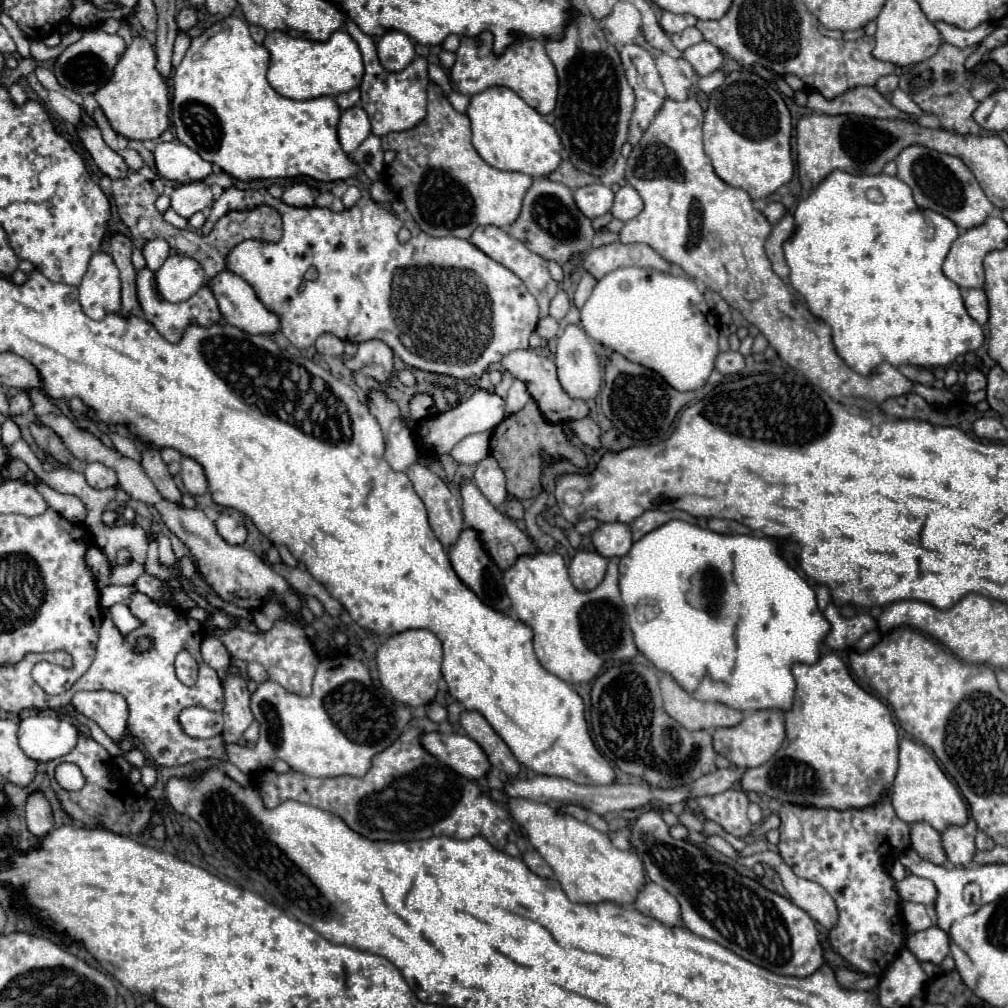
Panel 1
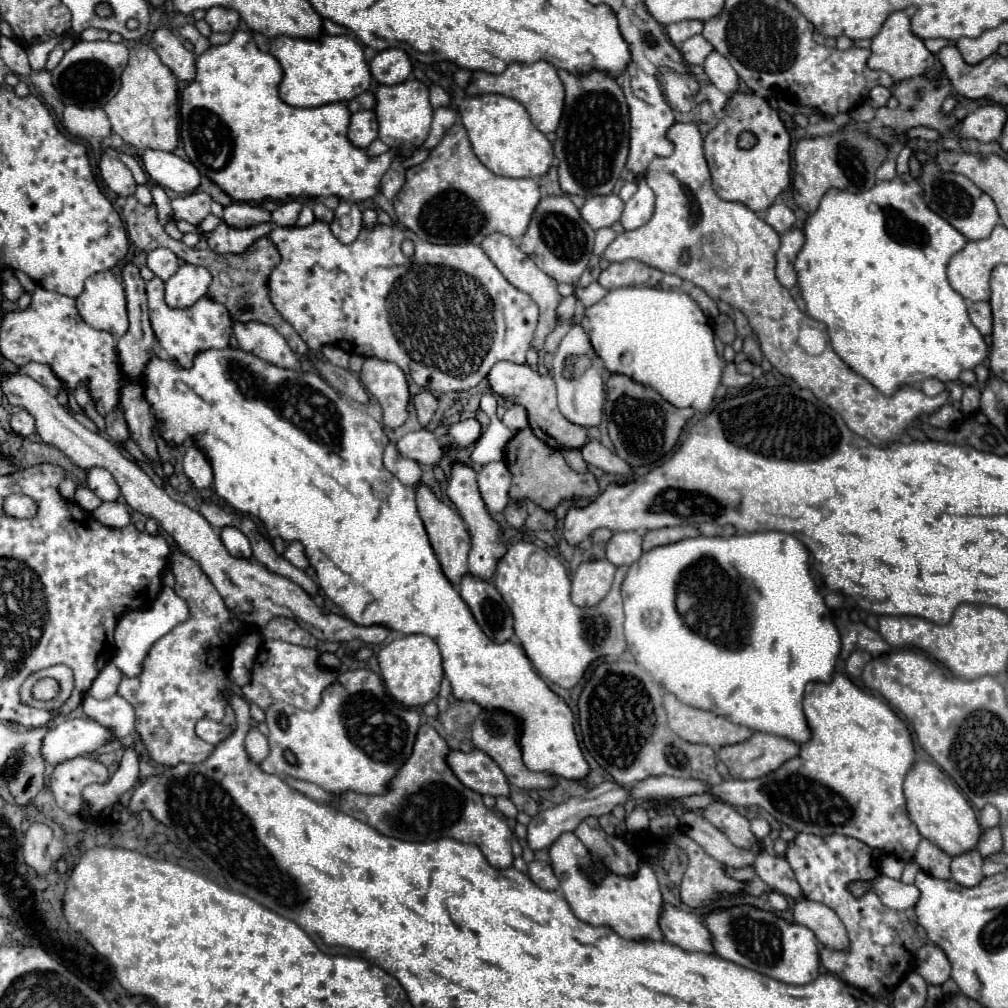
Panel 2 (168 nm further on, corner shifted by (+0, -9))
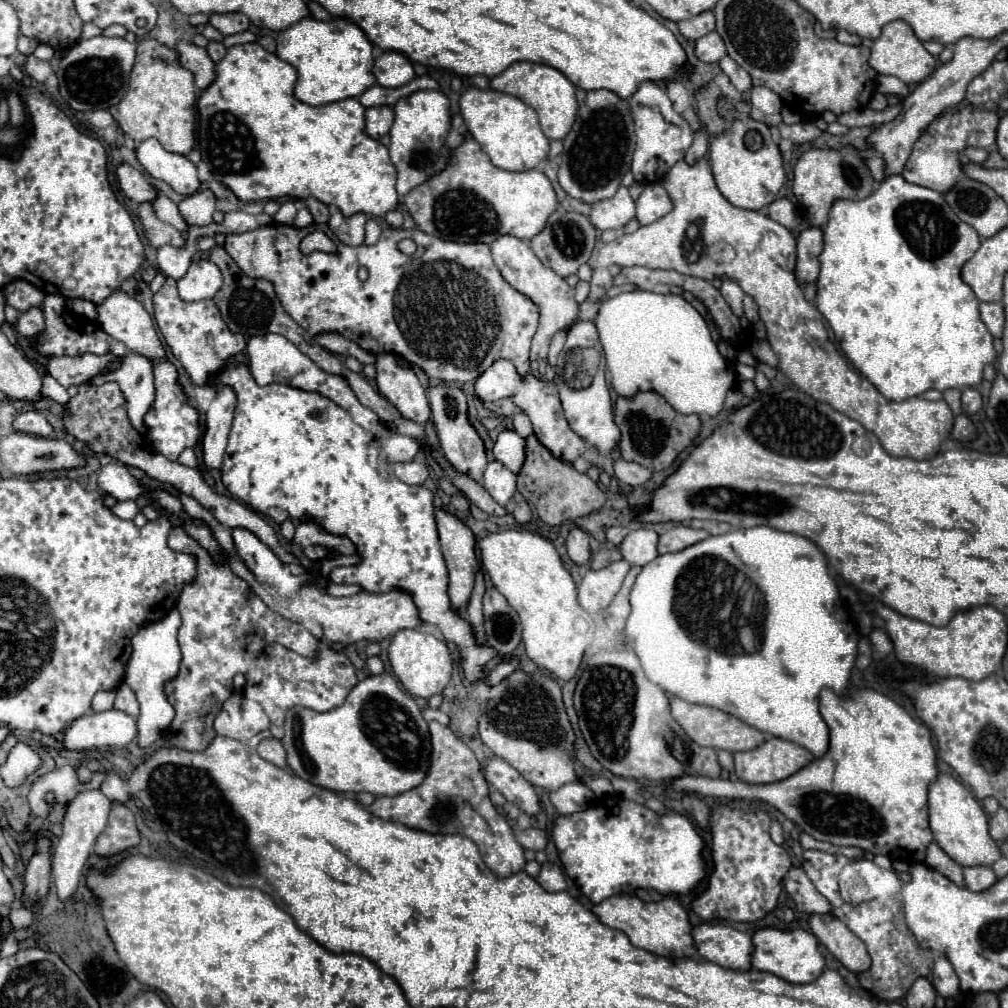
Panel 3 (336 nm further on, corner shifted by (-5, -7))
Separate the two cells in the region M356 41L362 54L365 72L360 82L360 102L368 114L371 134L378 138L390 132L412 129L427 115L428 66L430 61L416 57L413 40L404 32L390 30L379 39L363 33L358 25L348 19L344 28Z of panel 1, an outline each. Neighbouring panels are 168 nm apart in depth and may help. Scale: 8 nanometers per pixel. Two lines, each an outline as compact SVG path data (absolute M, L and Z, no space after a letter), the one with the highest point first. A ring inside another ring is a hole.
M348 19L344 28L353 41L356 41L362 54L365 72L360 82L360 102L362 109L368 114L371 123L371 134L378 138L390 132L412 129L427 115L427 85L429 84L428 66L430 61L416 57L411 65L400 72L388 72L380 64L377 57L377 44L373 36L363 33L358 25Z
M390 30L376 39L377 57L388 72L400 72L416 58L413 40L404 32Z

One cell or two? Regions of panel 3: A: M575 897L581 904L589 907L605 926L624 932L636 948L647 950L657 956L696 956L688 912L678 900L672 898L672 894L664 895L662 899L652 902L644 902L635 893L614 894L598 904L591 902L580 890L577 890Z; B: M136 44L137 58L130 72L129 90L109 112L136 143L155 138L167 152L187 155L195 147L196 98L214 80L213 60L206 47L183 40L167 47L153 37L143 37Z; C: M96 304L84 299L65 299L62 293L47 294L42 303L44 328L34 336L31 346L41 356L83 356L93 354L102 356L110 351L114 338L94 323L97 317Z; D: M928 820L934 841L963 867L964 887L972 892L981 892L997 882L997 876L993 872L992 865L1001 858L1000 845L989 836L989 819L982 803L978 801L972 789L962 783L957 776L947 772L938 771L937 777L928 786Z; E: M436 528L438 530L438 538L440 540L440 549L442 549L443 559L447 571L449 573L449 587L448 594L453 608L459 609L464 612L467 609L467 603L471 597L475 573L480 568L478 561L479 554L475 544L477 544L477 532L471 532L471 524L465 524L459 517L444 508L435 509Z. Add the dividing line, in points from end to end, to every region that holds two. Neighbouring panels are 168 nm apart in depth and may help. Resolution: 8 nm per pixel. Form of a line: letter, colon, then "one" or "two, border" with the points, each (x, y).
A: one
B: two, border (172, 46), (177, 55), (178, 63), (193, 76), (193, 83), (198, 92)
C: two, border (66, 299), (65, 303), (70, 308), (93, 322)
D: two, border (991, 866), (977, 864), (963, 867)
E: one

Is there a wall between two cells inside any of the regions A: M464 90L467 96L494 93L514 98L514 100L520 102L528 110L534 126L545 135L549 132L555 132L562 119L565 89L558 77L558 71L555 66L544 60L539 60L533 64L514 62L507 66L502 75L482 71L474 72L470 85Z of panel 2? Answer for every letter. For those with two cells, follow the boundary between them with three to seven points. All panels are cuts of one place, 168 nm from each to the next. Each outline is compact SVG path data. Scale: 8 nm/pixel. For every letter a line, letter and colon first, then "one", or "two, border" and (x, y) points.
A: one

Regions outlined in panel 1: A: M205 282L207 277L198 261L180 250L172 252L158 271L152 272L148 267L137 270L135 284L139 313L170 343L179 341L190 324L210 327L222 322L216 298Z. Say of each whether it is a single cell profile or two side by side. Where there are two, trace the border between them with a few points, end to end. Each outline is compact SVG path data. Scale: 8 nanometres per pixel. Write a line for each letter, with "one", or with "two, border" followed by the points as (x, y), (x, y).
A: two, border (155, 272), (154, 279), (158, 294), (171, 302), (185, 300), (204, 286)

